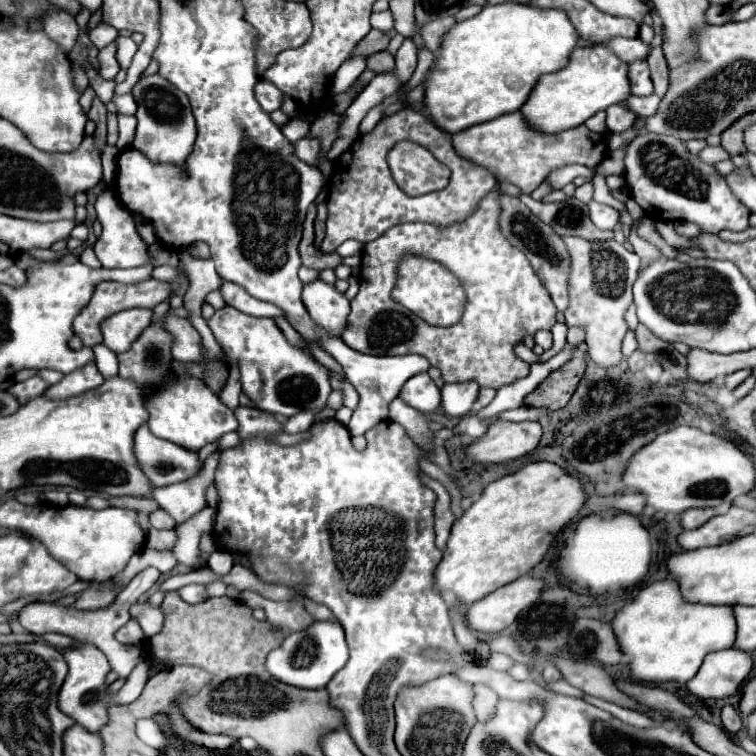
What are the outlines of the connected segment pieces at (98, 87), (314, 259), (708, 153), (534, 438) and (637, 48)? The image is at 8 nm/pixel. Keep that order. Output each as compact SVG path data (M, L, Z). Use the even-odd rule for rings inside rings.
M89 65L86 70L86 75L89 78L91 87L94 89L96 95L104 103L111 101L111 98L114 95L114 80L105 80L103 79L97 70ZM112 86L112 89L111 89Z
M313 203L309 207L305 225L303 225L303 239L301 239L301 259L305 267L323 271L323 269L335 269L341 263L341 257L337 253L323 253L313 245L313 239L309 237L309 231L313 231L313 221L317 215L317 205Z
M705 147L705 149L699 153L699 157L701 157L705 163L709 163L709 165L715 165L715 163L719 163L719 161L731 159L731 155L729 155L723 147Z
M493 421L487 435L467 447L467 457L479 463L507 463L531 453L541 441L541 425L537 421L509 423Z
M617 37L609 43L605 43L607 47L611 47L623 61L627 63L633 63L633 61L645 61L647 55L649 55L649 45L643 43L641 39L623 39L623 37Z

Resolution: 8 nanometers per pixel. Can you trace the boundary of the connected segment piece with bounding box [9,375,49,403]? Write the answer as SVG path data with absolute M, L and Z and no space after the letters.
M35 375L23 383L15 383L9 391L13 391L13 395L19 397L19 403L25 403L27 399L31 399L35 395L43 395L47 389L49 389L49 383Z

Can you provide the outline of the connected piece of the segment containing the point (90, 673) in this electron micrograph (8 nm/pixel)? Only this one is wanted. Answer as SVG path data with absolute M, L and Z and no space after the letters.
M85 643L83 647L67 649L63 655L69 665L69 673L67 673L67 679L59 693L59 705L61 705L63 713L69 713L69 717L73 717L79 725L85 725L85 729L99 731L103 725L107 725L109 707L135 701L141 695L143 685L147 681L147 677L141 677L141 683L125 683L117 693L111 693L105 683L105 677L111 671L111 665L107 665L107 657L103 655L103 651L99 651L91 643Z

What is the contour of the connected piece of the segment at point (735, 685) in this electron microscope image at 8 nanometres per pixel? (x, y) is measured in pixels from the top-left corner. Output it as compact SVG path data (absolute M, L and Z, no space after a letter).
M737 647L709 653L699 673L687 683L687 689L697 697L725 699L735 695L753 669L753 655Z

